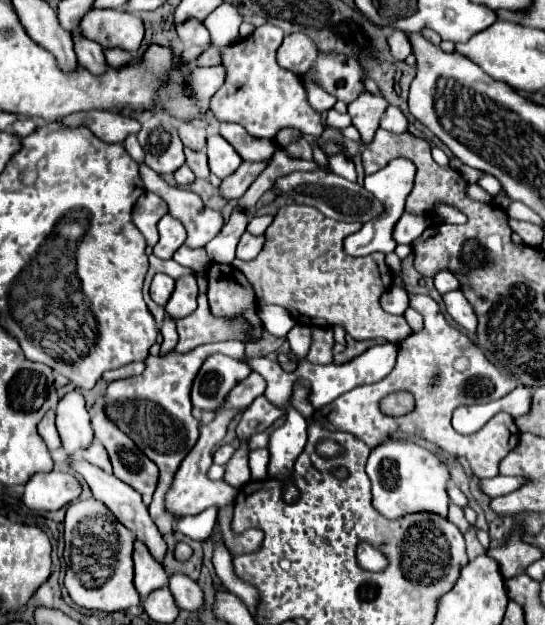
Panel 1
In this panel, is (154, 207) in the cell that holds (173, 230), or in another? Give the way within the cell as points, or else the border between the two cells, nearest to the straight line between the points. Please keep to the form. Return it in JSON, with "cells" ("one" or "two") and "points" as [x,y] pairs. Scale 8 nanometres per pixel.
{"cells":"two","points":[[154,247],[157,244],[157,241],[159,240],[159,232],[157,225],[159,224],[159,221],[166,214],[169,213]]}

